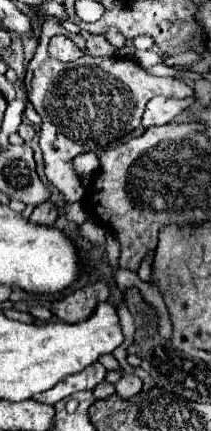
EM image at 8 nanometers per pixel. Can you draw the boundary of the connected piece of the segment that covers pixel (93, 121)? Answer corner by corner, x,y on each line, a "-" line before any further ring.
59,18
45,20
41,26
39,46
33,60
27,64
25,88
29,102
41,116
41,150
45,158
45,174
51,186
55,186
67,202
77,202
83,198
85,188
81,186
81,178
75,172
73,158
85,152
95,152
99,148
109,146
113,140
119,140
131,134
141,126
141,116
145,112
147,102
153,96
167,98
187,98
193,94
179,78
171,76
155,76
141,68
131,58
103,58
85,54
75,62
59,62
53,60
47,52
49,40
55,34
63,34
71,38
79,48
85,50
85,40
81,34
67,32

